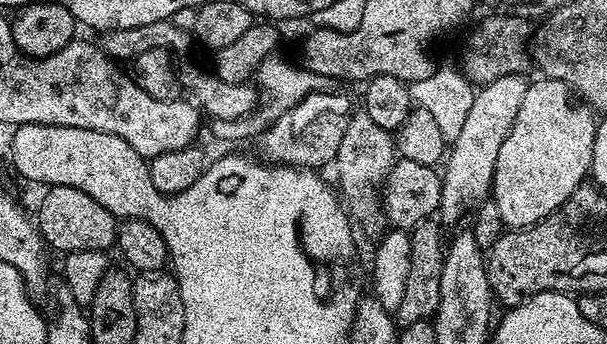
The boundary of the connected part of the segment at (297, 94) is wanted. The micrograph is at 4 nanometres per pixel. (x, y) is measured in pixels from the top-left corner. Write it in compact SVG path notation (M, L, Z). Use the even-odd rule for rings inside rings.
M279 52L270 54L266 59L262 59L262 63L256 69L254 81L263 97L256 108L242 119L234 119L233 121L213 120L211 124L214 136L229 137L232 141L244 141L247 137L252 136L255 138L264 132L267 125L274 123L274 119L278 119L285 111L292 109L298 103L302 103L302 99L306 99L306 95L323 93L329 88L329 78L320 73L314 73L307 67L299 69L294 62L287 61L286 58L280 56Z

